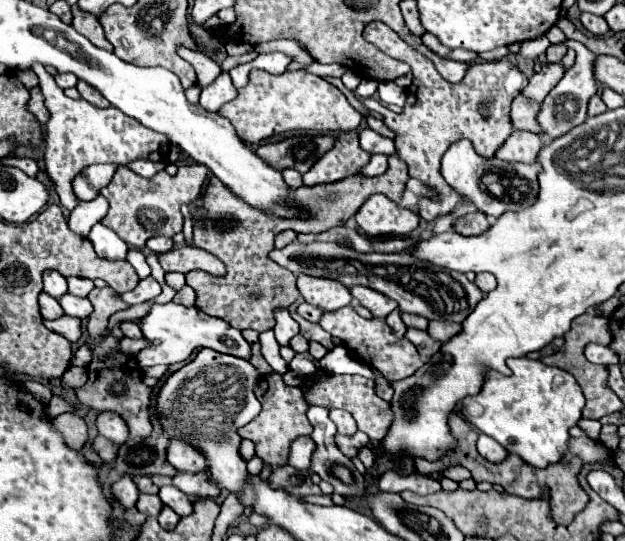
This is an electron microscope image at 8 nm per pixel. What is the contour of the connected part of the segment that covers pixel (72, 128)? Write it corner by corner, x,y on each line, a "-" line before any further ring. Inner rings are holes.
36,62
36,66
30,66
30,70
34,70
36,76
40,78
40,88
46,98
46,108
50,110
50,120
46,124
48,138
46,138
46,154
44,154
48,176
54,184
56,194
60,196
60,206
66,208
68,212
78,206
78,200
72,190
72,178
76,178
76,174
80,174
86,166
100,162
128,164
138,158
156,160
156,162
166,160
170,142
168,138
164,138
164,134
148,130
146,126
126,116
124,112
116,110
114,106
98,108
84,98
72,100
64,96
64,92
56,86
54,76
50,76
46,68
40,66
40,62

